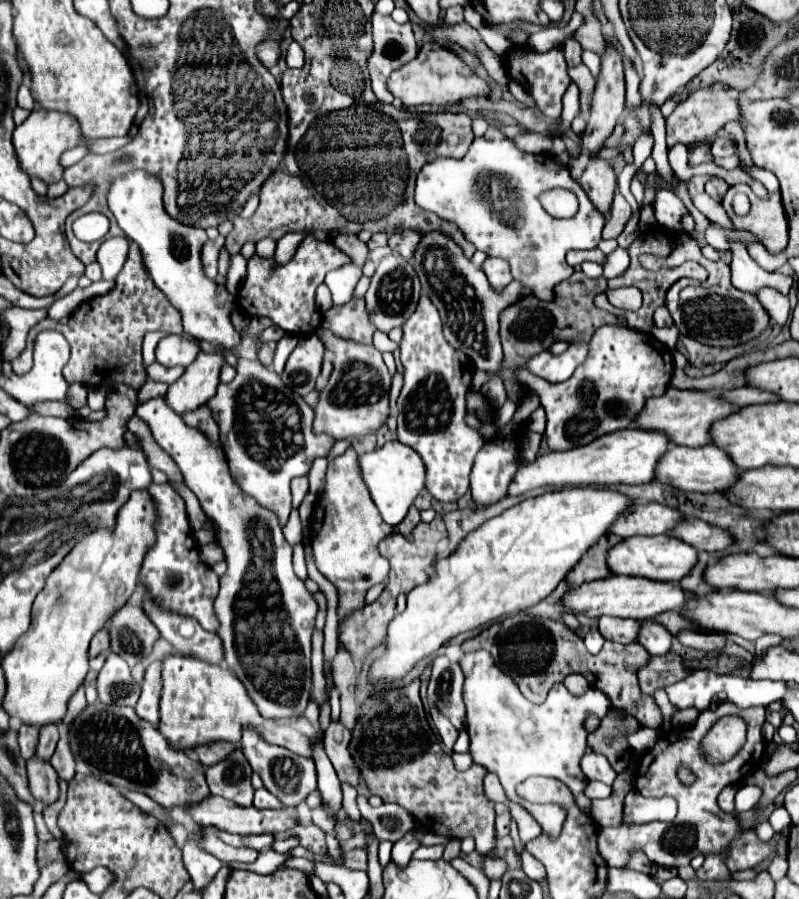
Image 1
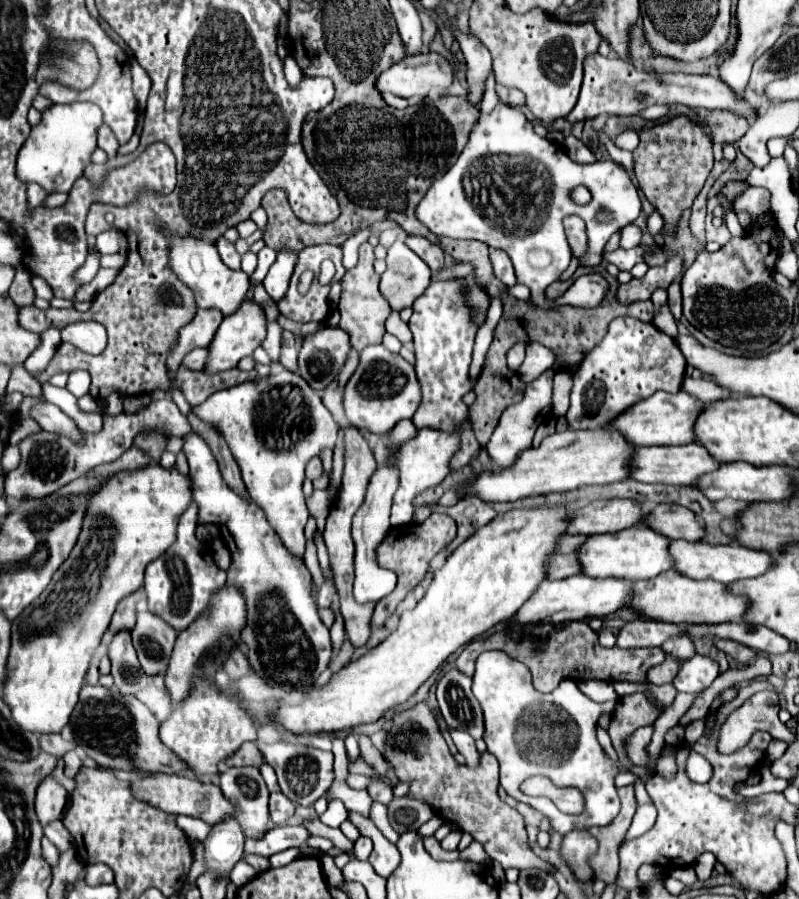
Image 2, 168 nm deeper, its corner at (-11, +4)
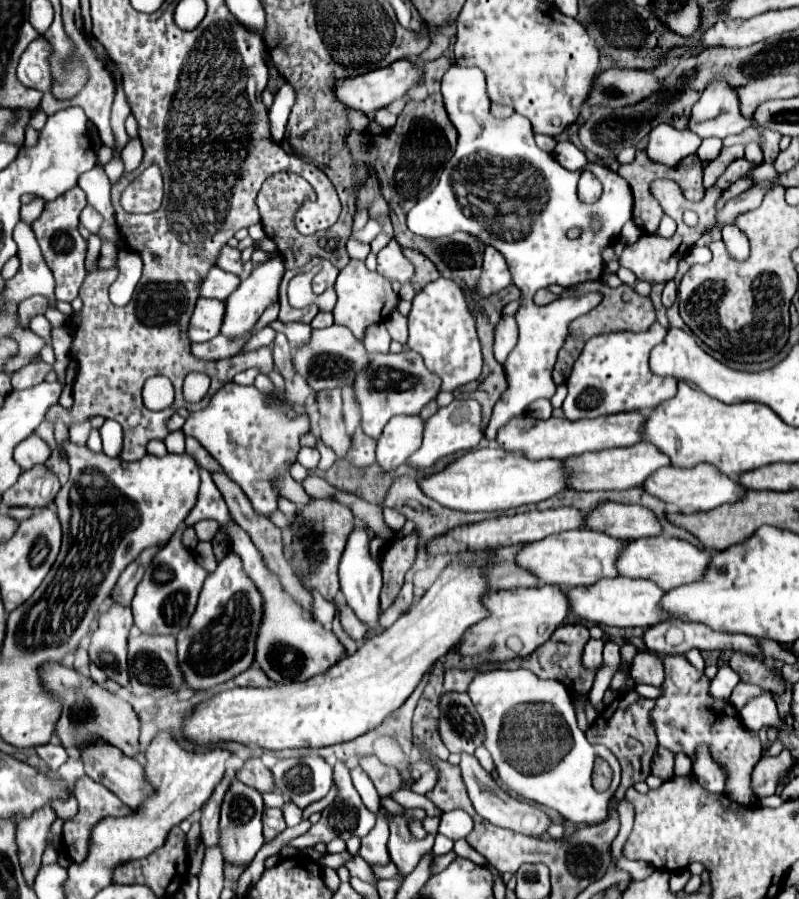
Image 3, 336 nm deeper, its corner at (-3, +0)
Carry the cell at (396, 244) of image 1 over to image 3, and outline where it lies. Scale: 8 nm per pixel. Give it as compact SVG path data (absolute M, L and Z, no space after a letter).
M404 249L404 255L414 263L414 267L416 267L416 275L414 275L414 279L412 279L412 283L420 289L420 287L424 287L428 281L436 281L438 277L440 277L440 273L438 273L438 269L434 267L434 263L430 261L430 259L426 259L420 251L416 251L416 249Z

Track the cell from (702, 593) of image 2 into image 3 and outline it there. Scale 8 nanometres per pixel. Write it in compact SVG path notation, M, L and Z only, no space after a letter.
M616 577L616 579L604 579L590 587L574 587L568 589L568 597L572 597L572 611L592 623L604 623L612 627L642 627L648 629L652 625L658 625L662 621L674 619L672 613L664 611L660 607L660 601L664 597L664 591L648 579L630 579L630 577Z

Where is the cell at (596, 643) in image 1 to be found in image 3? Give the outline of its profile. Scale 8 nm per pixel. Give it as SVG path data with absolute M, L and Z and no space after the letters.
M590 639L584 647L584 655L582 655L582 661L586 667L598 667L602 663L602 647L604 647L604 641L602 639Z

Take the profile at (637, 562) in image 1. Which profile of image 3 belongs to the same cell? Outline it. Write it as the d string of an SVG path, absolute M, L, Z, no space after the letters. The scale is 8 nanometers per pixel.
M576 529L576 531L564 531L560 535L546 537L542 541L528 543L516 561L524 565L524 569L532 569L540 577L540 585L560 585L564 589L578 587L578 585L594 585L600 579L606 577L618 577L620 571L616 567L624 547L626 539L616 539L610 537L602 531L592 531L592 529Z

